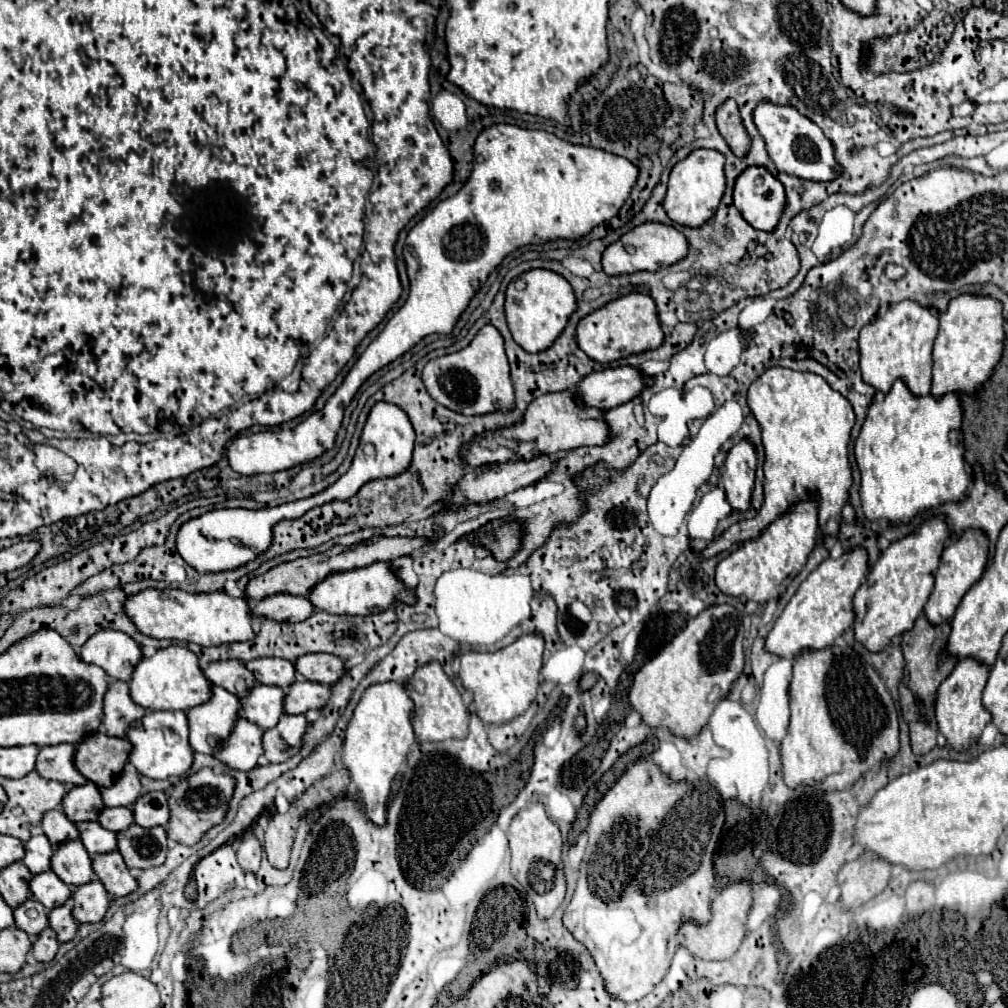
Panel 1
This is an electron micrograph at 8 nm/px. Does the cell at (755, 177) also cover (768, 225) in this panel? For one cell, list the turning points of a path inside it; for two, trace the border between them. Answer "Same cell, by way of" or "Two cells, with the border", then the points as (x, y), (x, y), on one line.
Same cell, by way of (750, 200)

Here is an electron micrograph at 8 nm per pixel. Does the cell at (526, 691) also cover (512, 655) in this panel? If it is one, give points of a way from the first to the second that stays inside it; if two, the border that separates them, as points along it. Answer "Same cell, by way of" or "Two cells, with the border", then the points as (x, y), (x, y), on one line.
Same cell, by way of (516, 673)

